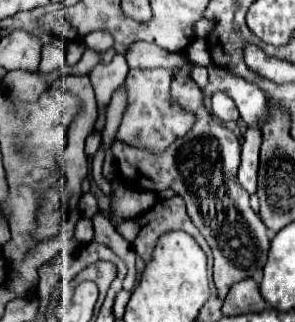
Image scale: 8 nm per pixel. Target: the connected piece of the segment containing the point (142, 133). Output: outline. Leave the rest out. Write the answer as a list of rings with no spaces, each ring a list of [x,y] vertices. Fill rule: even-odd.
[[[130,69],[124,81],[128,105],[124,109],[124,117],[118,127],[116,139],[130,145],[142,145],[158,153],[164,151],[174,139],[178,139],[178,135],[184,135],[190,129],[190,123],[194,123],[194,115],[170,103],[170,81],[172,81],[170,69]]]

